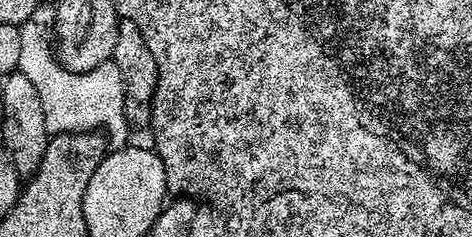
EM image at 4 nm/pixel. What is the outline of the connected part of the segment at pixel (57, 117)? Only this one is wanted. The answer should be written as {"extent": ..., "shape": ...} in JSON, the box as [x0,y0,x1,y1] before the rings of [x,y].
{"extent":[19,19,129,150],"shape":[[[32,19],[19,25],[19,71],[31,79],[39,91],[43,105],[44,124],[51,135],[60,133],[84,133],[103,130],[107,133],[107,145],[114,150],[127,145],[129,121],[126,119],[126,84],[114,60],[108,59],[88,72],[76,72],[58,62],[54,55],[51,29]]]}

